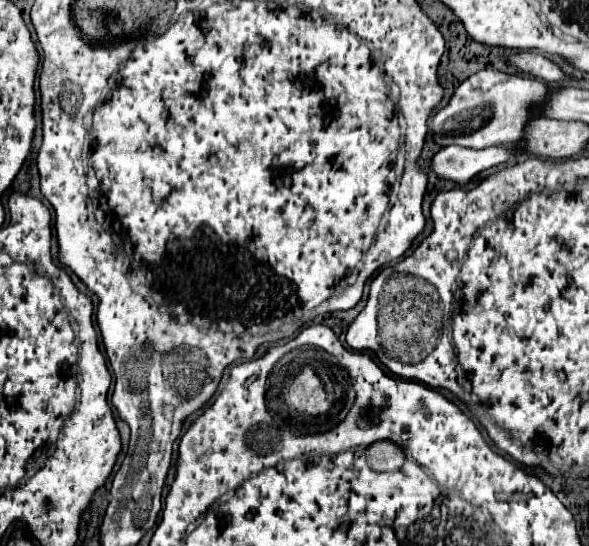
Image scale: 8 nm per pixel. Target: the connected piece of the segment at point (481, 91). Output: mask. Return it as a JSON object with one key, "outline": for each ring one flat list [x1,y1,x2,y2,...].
{"outline":[[480,70,464,80,448,106,440,108,430,118,430,134,440,146,466,146,466,148,488,148,496,144,518,142,524,138,526,126,542,114,542,108,552,94,554,86,538,78,524,78,518,74]]}

